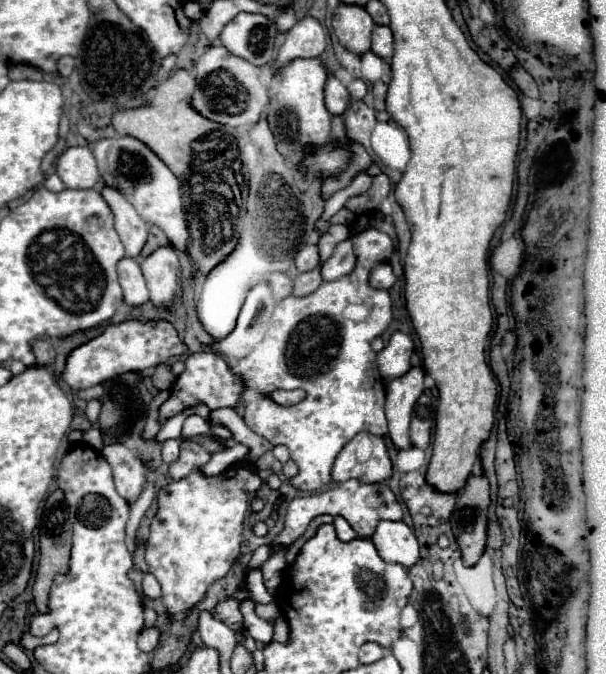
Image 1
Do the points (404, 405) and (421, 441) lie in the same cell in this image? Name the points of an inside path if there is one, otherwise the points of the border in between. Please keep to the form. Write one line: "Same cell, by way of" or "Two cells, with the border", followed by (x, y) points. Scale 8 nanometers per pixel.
Two cells, with the border (413, 446), (411, 444), (410, 439), (410, 421), (412, 421), (412, 413), (414, 413), (414, 409), (416, 408), (419, 398), (425, 392)

